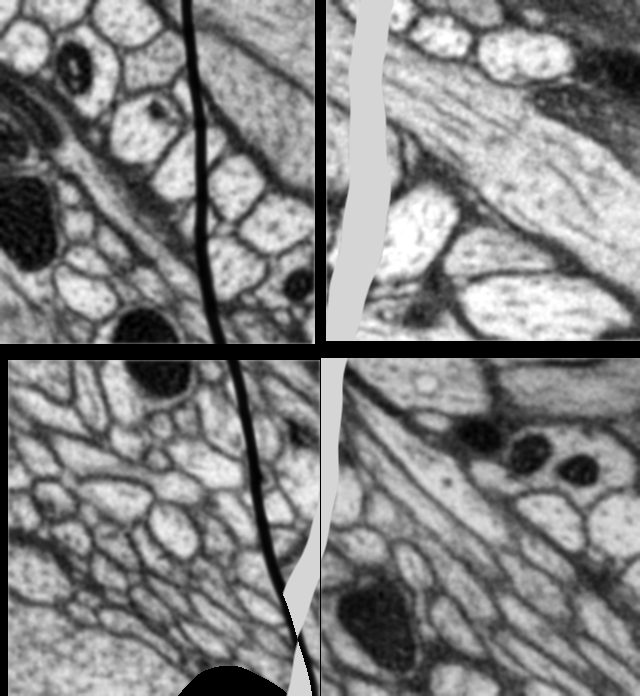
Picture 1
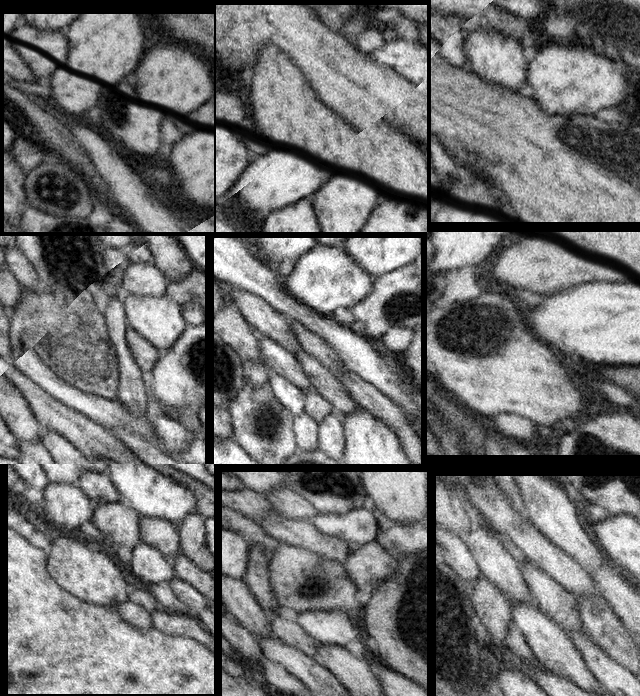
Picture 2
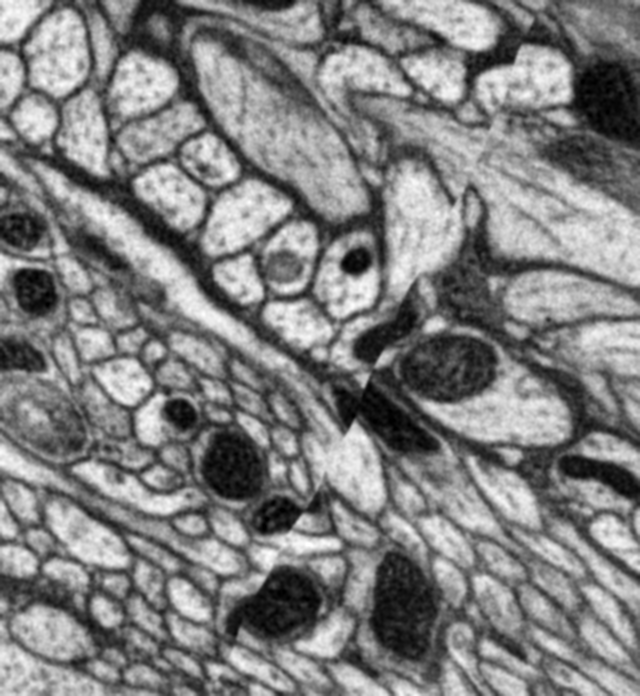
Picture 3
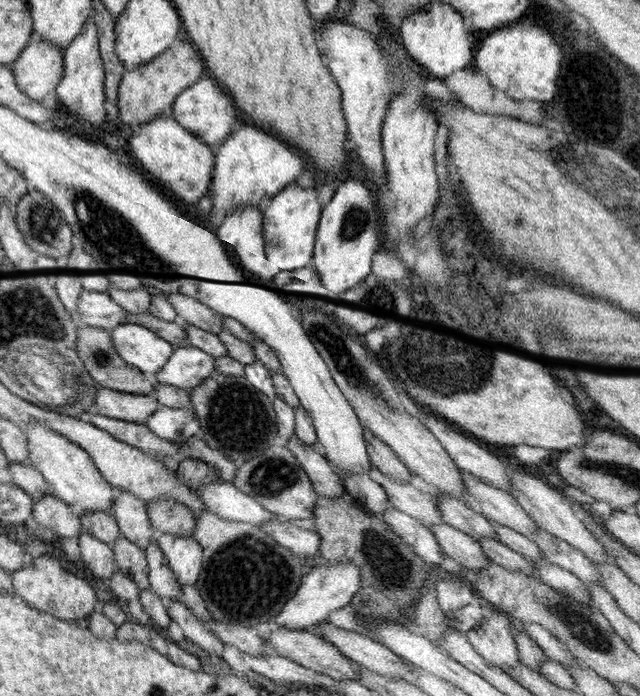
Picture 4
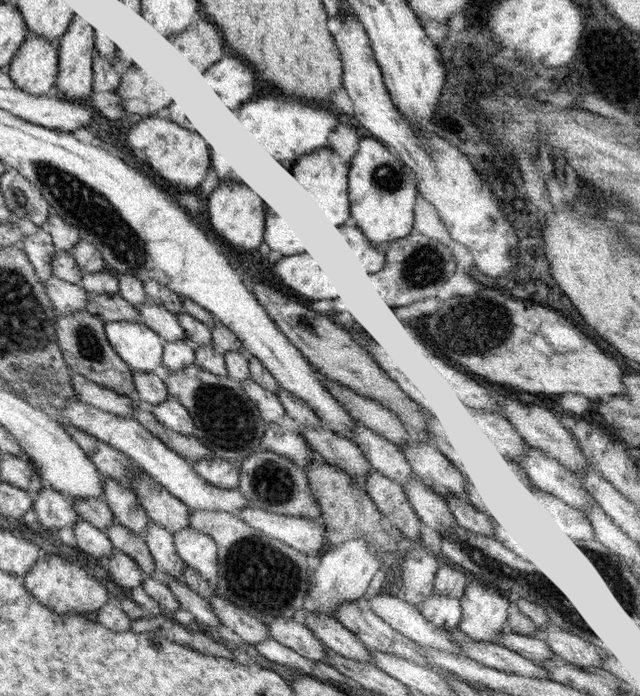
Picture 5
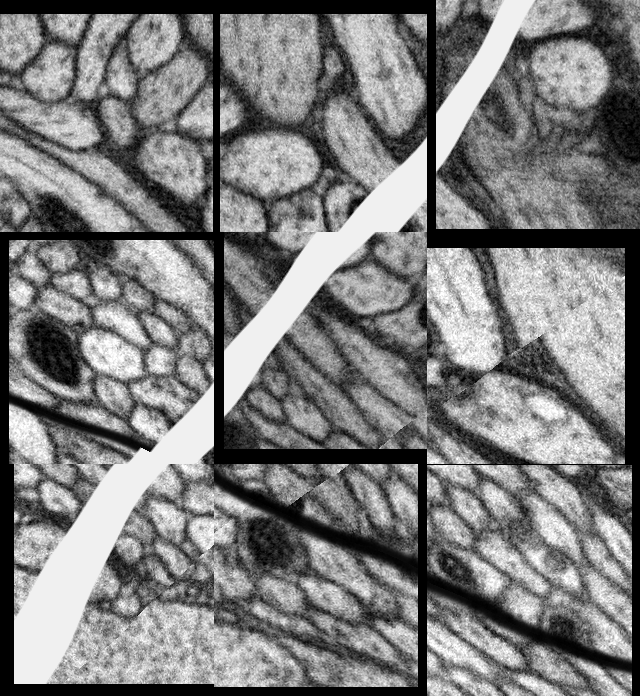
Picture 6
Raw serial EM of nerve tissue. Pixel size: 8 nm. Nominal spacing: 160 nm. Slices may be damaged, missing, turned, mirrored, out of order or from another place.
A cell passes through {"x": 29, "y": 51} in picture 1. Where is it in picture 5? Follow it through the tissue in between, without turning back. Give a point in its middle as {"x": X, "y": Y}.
{"x": 35, "y": 70}

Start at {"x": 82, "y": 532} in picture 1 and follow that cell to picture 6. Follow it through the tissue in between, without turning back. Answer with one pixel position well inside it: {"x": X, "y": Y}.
{"x": 20, "y": 467}

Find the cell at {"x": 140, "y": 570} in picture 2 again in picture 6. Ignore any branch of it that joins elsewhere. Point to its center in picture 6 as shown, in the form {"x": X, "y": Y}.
{"x": 59, "y": 500}

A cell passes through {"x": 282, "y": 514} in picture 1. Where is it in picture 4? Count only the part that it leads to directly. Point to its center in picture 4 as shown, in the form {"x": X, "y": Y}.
{"x": 222, "y": 498}

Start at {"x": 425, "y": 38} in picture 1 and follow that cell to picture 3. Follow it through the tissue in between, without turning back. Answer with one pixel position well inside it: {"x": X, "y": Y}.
{"x": 447, "y": 81}

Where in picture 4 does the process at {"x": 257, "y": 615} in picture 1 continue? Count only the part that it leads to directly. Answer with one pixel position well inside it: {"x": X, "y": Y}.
{"x": 328, "y": 586}

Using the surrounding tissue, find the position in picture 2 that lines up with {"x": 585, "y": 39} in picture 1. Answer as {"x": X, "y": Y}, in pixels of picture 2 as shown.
{"x": 617, "y": 71}

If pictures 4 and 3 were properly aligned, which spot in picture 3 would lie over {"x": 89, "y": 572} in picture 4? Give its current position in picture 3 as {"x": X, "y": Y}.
{"x": 90, "y": 611}

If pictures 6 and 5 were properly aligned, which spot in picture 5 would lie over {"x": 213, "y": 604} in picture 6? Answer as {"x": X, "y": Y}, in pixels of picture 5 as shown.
{"x": 193, "y": 633}

